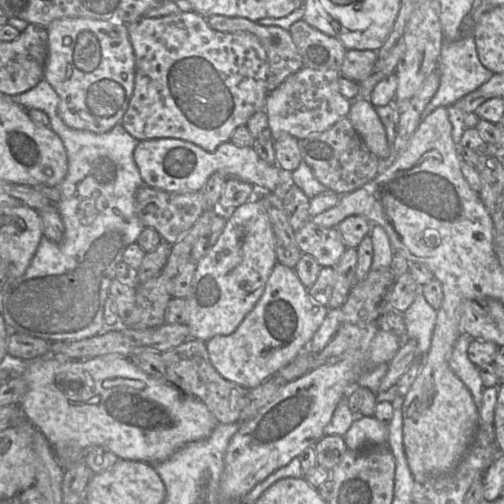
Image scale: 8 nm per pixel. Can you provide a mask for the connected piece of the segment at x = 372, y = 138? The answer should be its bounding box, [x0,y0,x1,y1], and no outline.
[347,100,390,160]

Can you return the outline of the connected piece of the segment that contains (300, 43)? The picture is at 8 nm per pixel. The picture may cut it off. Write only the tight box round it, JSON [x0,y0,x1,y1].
[288,20,347,69]

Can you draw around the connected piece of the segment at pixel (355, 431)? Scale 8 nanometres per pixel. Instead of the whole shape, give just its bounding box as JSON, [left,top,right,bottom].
[344,416,388,451]

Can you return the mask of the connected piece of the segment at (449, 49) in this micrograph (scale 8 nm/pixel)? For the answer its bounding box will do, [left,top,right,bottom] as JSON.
[421,35,493,120]

